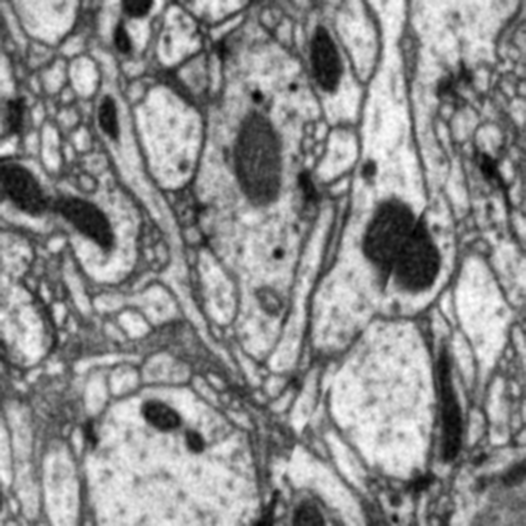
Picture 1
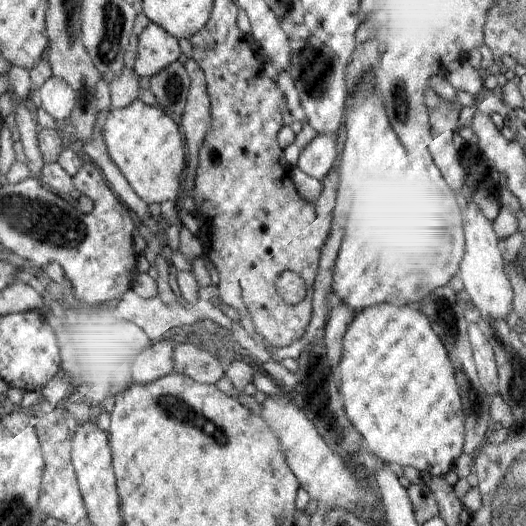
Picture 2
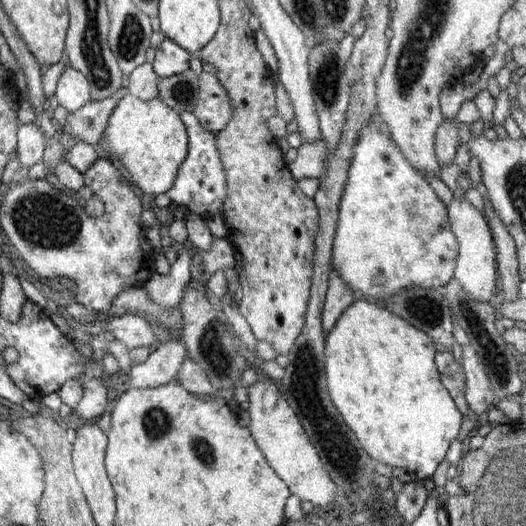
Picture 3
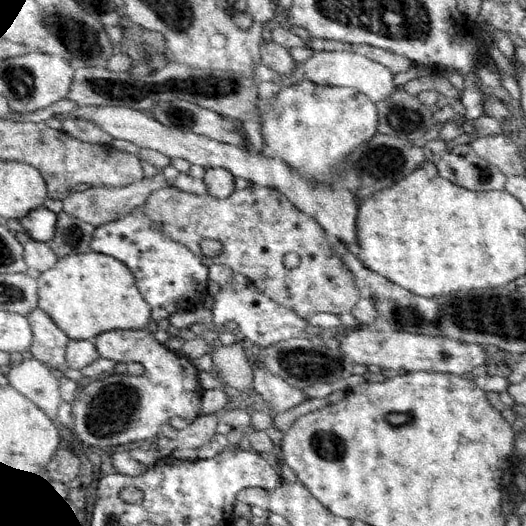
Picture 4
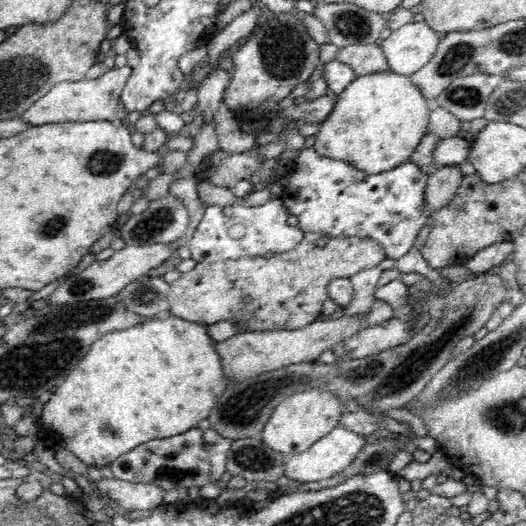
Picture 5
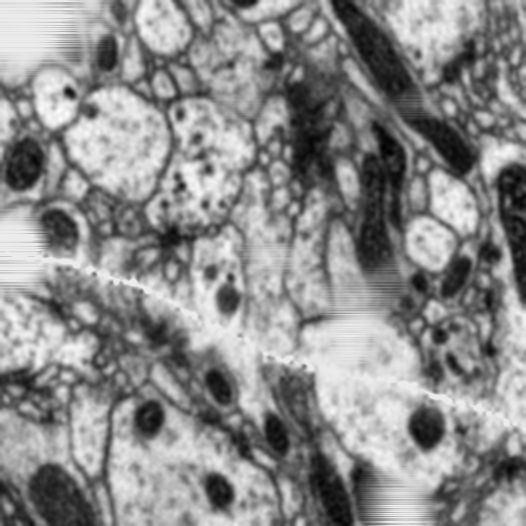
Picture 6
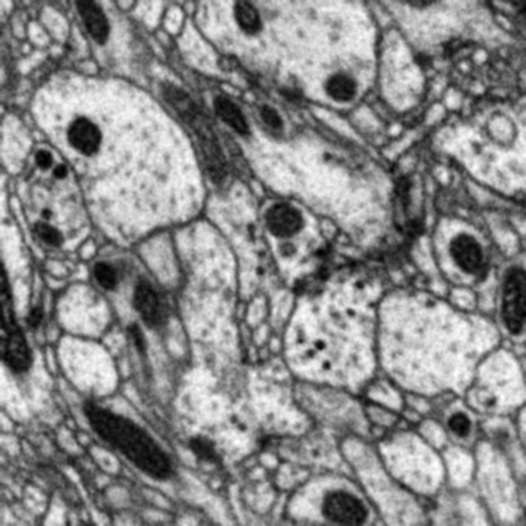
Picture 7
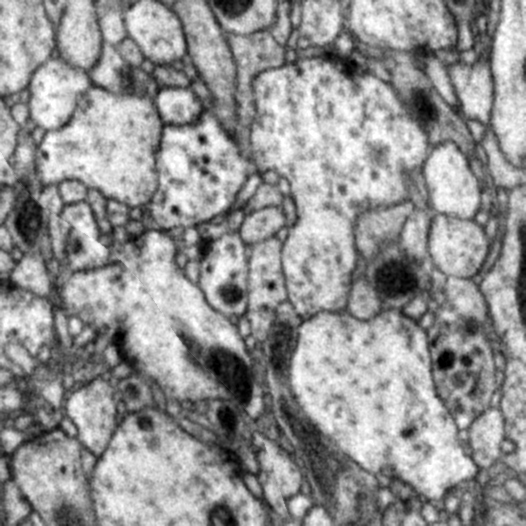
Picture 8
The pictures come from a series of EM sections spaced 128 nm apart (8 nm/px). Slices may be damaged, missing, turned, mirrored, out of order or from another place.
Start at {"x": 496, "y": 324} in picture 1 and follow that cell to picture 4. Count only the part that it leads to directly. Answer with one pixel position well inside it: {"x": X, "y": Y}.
{"x": 344, "y": 68}

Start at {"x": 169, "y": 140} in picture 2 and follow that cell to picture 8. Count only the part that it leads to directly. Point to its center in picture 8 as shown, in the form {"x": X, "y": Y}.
{"x": 111, "y": 144}

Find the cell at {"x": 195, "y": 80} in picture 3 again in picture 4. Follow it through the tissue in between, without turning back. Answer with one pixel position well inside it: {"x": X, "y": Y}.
{"x": 74, "y": 236}

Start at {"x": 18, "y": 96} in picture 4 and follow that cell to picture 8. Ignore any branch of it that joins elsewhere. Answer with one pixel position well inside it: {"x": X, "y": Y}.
{"x": 241, "y": 8}

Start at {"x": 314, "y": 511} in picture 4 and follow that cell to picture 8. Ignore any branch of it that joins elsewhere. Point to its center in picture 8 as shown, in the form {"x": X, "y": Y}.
{"x": 94, "y": 409}

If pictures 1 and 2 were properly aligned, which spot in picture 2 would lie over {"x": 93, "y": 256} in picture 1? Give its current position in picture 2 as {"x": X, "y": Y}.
{"x": 88, "y": 270}

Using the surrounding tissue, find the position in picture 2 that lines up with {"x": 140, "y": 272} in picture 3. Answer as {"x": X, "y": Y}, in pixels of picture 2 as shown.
{"x": 127, "y": 278}

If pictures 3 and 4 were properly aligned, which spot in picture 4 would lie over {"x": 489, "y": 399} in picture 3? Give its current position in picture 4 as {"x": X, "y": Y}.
{"x": 510, "y": 154}

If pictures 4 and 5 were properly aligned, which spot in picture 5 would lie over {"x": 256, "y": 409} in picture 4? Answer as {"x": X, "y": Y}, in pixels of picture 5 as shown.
{"x": 175, "y": 150}

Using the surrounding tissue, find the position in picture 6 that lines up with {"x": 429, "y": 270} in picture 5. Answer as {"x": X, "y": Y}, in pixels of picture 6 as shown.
{"x": 276, "y": 98}

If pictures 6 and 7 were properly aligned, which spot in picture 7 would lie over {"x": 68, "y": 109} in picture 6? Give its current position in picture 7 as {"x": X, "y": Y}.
{"x": 485, "y": 374}

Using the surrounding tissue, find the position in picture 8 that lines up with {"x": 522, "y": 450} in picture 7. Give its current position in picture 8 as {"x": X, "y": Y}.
{"x": 52, "y": 17}

